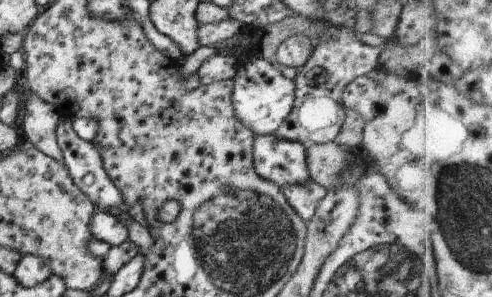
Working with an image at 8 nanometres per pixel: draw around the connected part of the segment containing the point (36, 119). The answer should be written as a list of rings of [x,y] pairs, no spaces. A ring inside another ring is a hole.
[[[23,91],[24,120],[22,126],[28,140],[40,152],[46,153],[56,162],[63,162],[62,150],[56,138],[56,126],[62,117],[57,106],[40,100],[34,92]]]

